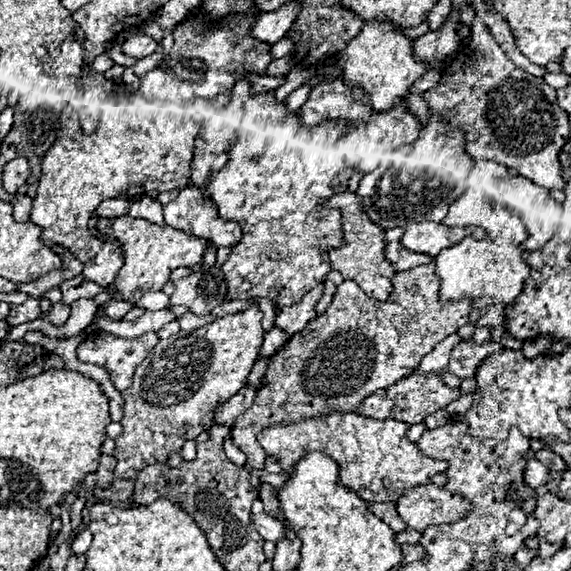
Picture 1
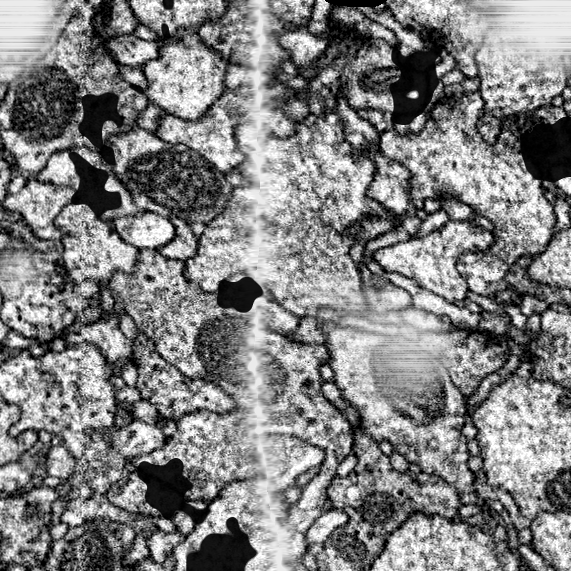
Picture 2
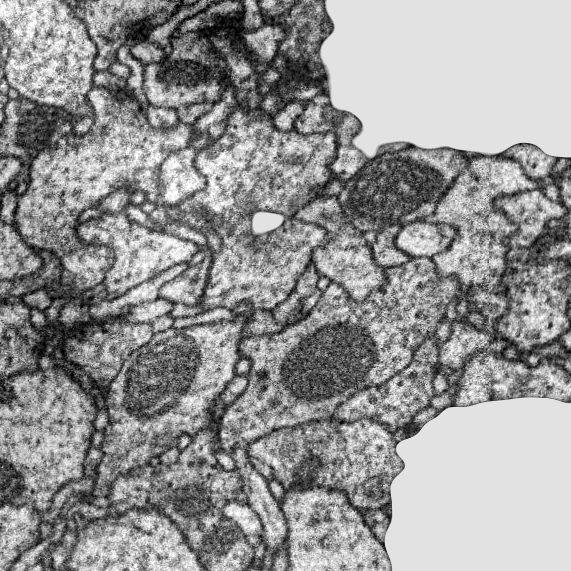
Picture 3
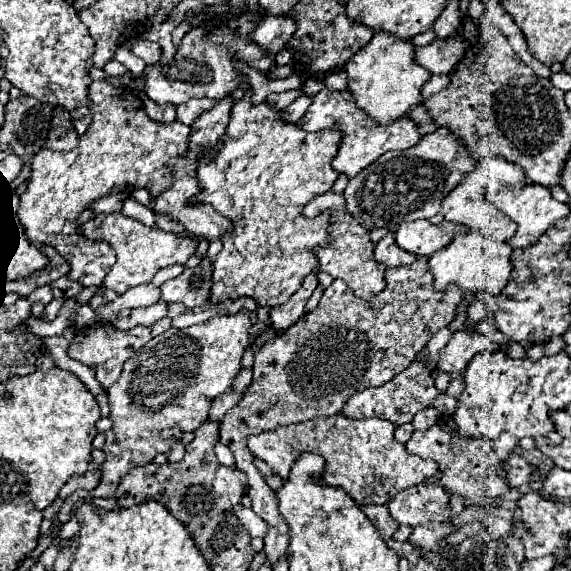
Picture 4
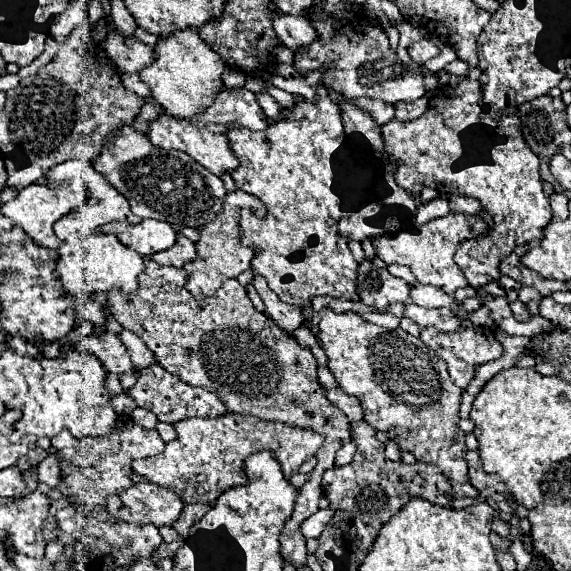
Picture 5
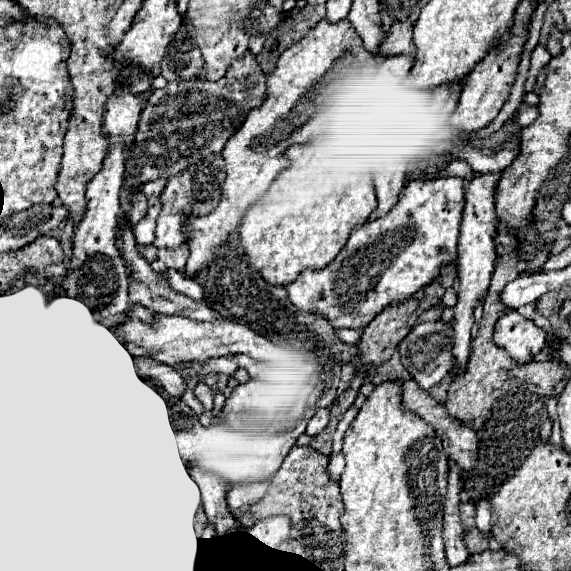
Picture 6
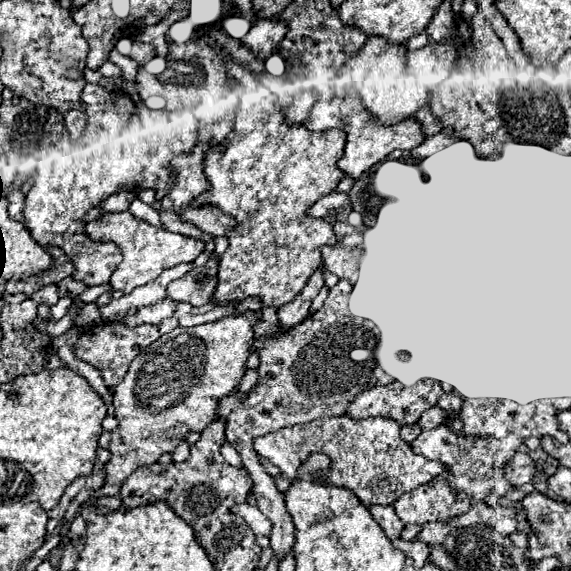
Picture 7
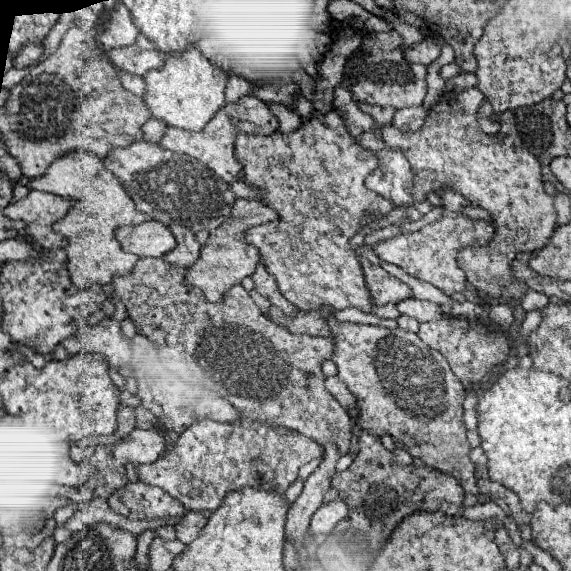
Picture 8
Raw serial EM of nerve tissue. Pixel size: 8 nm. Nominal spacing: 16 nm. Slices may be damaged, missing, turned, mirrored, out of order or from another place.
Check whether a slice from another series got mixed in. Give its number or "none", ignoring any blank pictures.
6

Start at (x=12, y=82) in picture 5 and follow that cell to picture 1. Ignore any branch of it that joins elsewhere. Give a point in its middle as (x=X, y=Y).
(x=556, y=81)

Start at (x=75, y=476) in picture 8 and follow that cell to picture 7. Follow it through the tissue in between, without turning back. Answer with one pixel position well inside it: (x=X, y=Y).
(x=522, y=470)

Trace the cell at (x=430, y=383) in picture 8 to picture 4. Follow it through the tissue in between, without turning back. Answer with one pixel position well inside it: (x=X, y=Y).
(x=165, y=391)

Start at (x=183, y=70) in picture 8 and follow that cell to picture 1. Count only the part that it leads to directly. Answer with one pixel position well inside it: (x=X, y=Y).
(x=382, y=60)

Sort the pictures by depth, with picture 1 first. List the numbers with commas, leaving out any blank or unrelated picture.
1, 5, 4, 7, 2, 3, 8

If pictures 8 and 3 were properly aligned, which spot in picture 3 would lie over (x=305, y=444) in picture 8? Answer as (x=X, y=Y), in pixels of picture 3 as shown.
(x=265, y=444)

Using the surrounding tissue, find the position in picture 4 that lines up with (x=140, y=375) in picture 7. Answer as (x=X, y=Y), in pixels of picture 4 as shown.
(x=133, y=376)

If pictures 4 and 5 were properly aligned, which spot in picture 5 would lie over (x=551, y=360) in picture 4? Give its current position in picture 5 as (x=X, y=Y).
(x=19, y=360)

